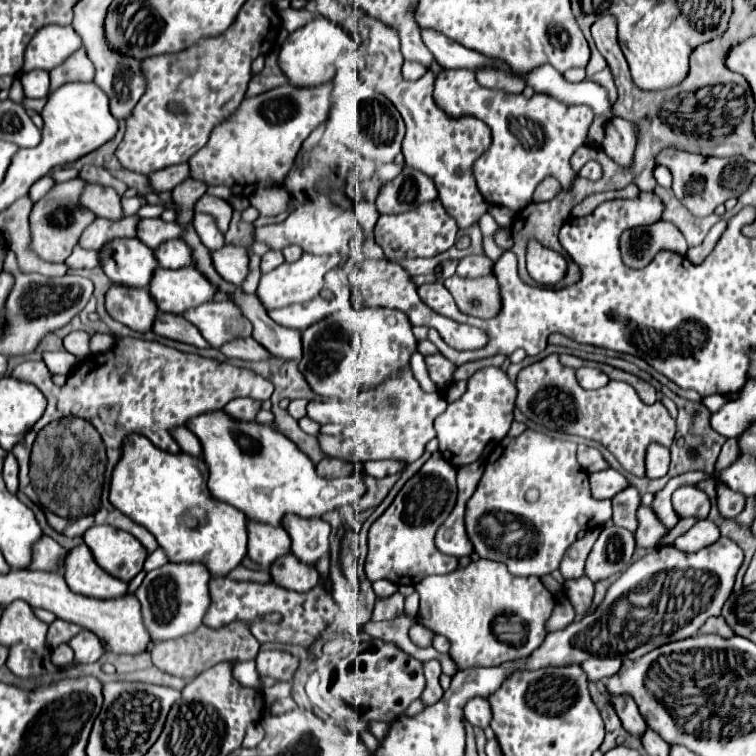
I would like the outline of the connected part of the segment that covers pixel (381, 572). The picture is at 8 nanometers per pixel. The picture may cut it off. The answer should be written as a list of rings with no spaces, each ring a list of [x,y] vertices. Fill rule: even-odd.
[[[434,453],[402,487],[384,515],[372,523],[368,533],[366,577],[372,583],[388,579],[396,585],[416,585],[428,575],[444,575],[454,571],[458,567],[458,559],[444,555],[434,547],[434,533],[454,509],[456,495],[456,469],[446,463],[440,453]]]

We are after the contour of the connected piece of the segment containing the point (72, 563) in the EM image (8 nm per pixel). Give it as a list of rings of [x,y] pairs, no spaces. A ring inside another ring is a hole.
[[[82,543],[68,551],[64,561],[64,579],[74,593],[96,597],[96,599],[116,599],[126,595],[128,585],[104,569],[100,569],[90,553],[90,549]]]

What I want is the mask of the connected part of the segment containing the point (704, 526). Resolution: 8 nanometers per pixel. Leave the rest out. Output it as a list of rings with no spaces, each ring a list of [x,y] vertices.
[[[704,519],[704,521],[698,521],[692,529],[688,529],[686,533],[682,533],[680,537],[676,537],[674,545],[680,549],[680,551],[686,551],[686,553],[694,553],[706,545],[712,545],[714,541],[718,541],[720,537],[720,531],[718,527]]]

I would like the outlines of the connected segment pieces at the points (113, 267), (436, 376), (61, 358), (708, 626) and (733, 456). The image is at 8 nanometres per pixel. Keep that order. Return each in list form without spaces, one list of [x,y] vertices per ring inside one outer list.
[[[116,237],[108,241],[100,251],[100,267],[110,281],[128,287],[148,287],[158,261],[152,257],[152,249],[146,249],[136,237]]]
[[[438,353],[426,355],[424,361],[426,361],[426,367],[428,367],[428,375],[436,385],[436,391],[440,395],[446,395],[446,389],[450,389],[450,385],[454,383],[452,377],[454,377],[456,367],[446,357],[442,357]]]
[[[44,351],[42,359],[50,369],[50,373],[62,373],[62,375],[68,375],[76,361],[76,357],[70,353],[50,353],[50,351]]]
[[[712,617],[704,623],[704,627],[700,629],[700,633],[714,633],[720,637],[734,637],[734,631],[730,629],[730,625],[726,625],[726,621],[722,617]]]
[[[728,439],[720,451],[720,457],[718,457],[718,463],[716,463],[716,471],[720,469],[726,469],[730,467],[740,455],[740,449],[738,449],[738,441],[736,439]]]

